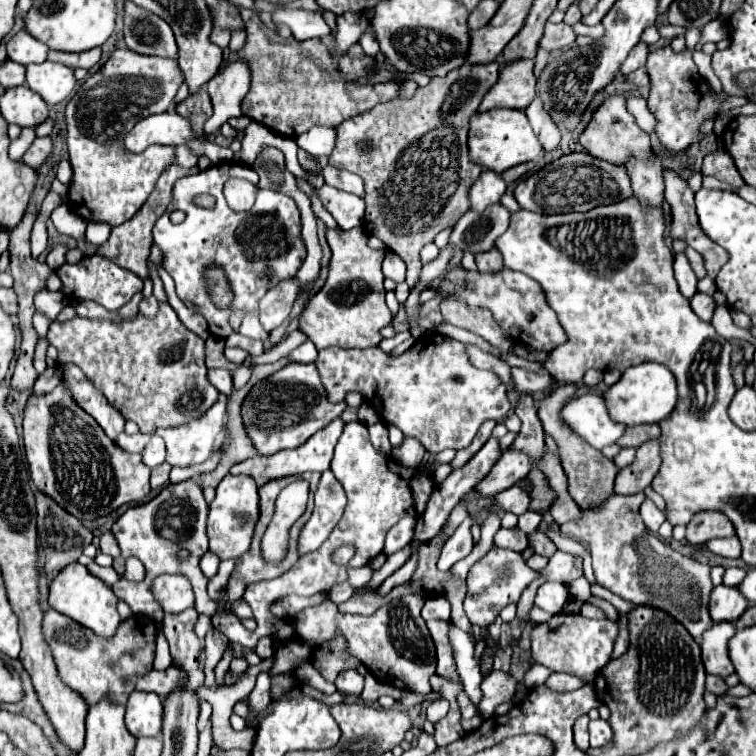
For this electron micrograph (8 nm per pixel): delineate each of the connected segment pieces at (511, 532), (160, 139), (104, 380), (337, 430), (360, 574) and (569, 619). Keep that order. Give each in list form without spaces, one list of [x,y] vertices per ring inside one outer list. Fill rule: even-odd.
[[[513,527],[513,529],[499,529],[495,533],[495,541],[501,545],[501,547],[507,547],[507,549],[513,549],[513,551],[525,551],[529,541],[527,541],[527,535],[519,529],[519,527]]]
[[[165,111],[159,115],[149,115],[141,119],[127,135],[125,149],[133,153],[141,153],[149,145],[181,145],[189,139],[197,137],[191,131],[191,125],[185,117],[175,111]]]
[[[159,305],[159,313],[155,319],[139,315],[137,319],[123,323],[95,321],[81,317],[75,317],[65,323],[53,321],[49,325],[47,339],[59,351],[57,361],[75,363],[93,383],[93,387],[105,395],[109,405],[115,407],[125,417],[125,421],[135,421],[141,433],[151,433],[159,427],[185,425],[201,417],[201,413],[205,413],[219,395],[219,391],[207,379],[205,341],[179,321],[171,305]]]
[[[335,419],[333,423],[329,423],[329,427],[317,431],[317,435],[313,435],[313,439],[309,439],[309,443],[303,443],[297,449],[279,451],[277,455],[269,455],[269,457],[251,457],[251,459],[247,459],[243,463],[237,463],[231,469],[231,473],[233,475],[239,475],[239,473],[249,475],[249,477],[255,479],[255,483],[259,487],[265,485],[269,479],[281,479],[281,477],[287,477],[287,475],[301,475],[305,471],[319,471],[319,473],[323,473],[323,471],[329,469],[329,463],[333,459],[333,449],[335,449],[335,445],[339,441],[339,435],[343,431],[343,425],[345,423],[341,419]]]
[[[369,565],[365,567],[359,567],[359,569],[349,569],[349,577],[347,581],[353,585],[353,587],[363,587],[373,575],[373,569]]]
[[[559,613],[551,621],[541,623],[531,633],[531,659],[551,671],[563,671],[583,679],[587,685],[609,663],[617,639],[617,623],[609,619],[587,619],[583,615]]]

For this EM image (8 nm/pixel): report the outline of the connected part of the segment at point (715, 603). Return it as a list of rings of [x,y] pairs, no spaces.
[[[717,585],[713,587],[711,597],[709,597],[709,615],[713,623],[721,623],[721,621],[733,623],[735,619],[743,615],[747,605],[749,601],[737,591],[737,587]]]

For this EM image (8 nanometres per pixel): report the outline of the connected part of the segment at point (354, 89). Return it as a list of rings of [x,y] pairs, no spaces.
[[[239,7],[245,21],[247,43],[239,53],[231,53],[229,61],[245,59],[253,71],[251,89],[245,95],[241,109],[243,115],[269,129],[279,131],[285,137],[301,135],[313,125],[337,127],[343,121],[373,109],[377,103],[385,103],[397,97],[397,83],[347,83],[335,65],[333,55],[321,39],[297,41],[295,37],[279,37],[261,23],[257,13]]]

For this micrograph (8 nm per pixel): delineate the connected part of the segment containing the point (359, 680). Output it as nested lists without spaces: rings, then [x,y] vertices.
[[[355,669],[341,671],[341,675],[337,675],[335,687],[337,687],[337,691],[359,696],[363,690],[363,675],[357,673]]]

